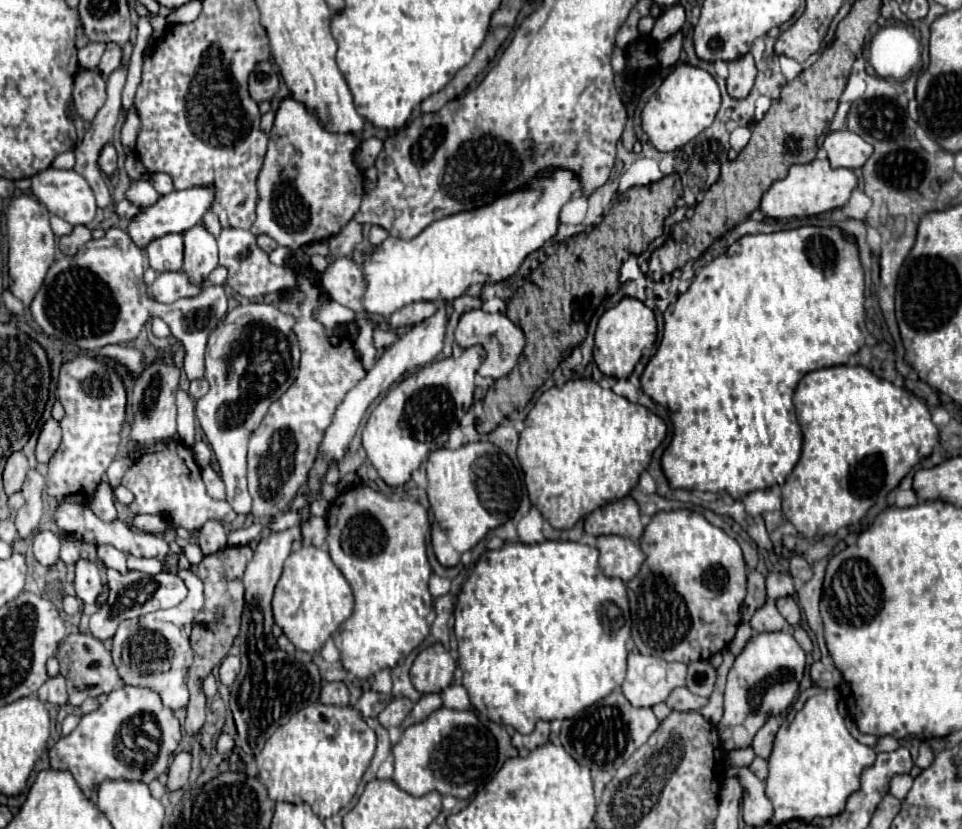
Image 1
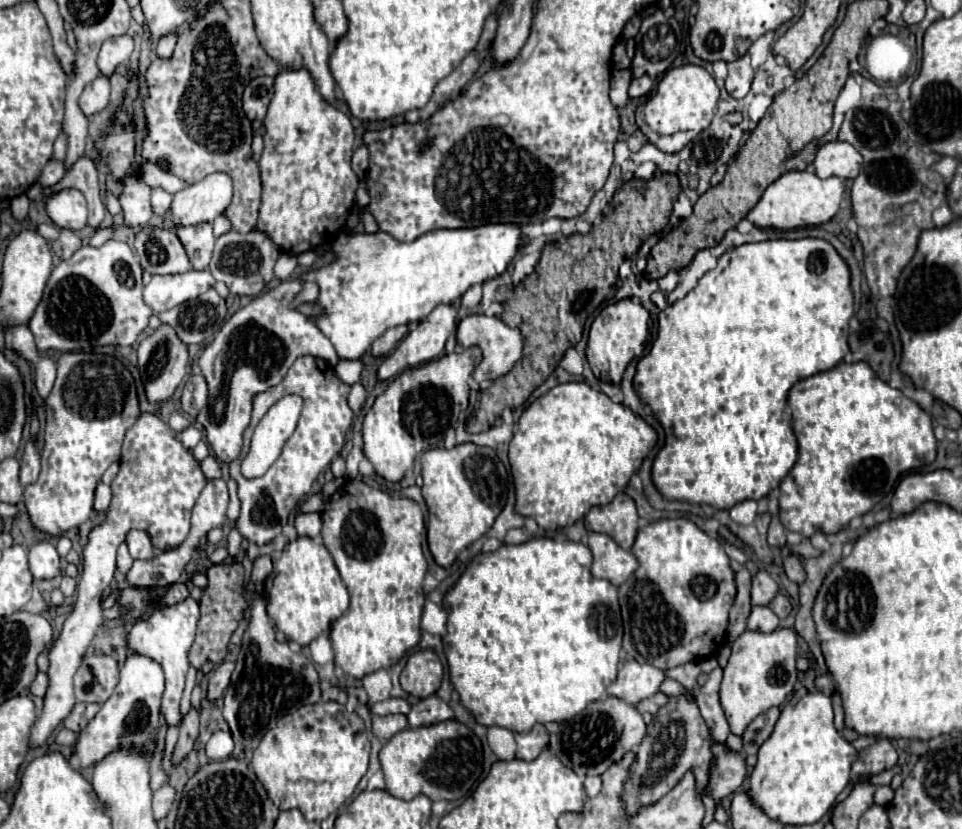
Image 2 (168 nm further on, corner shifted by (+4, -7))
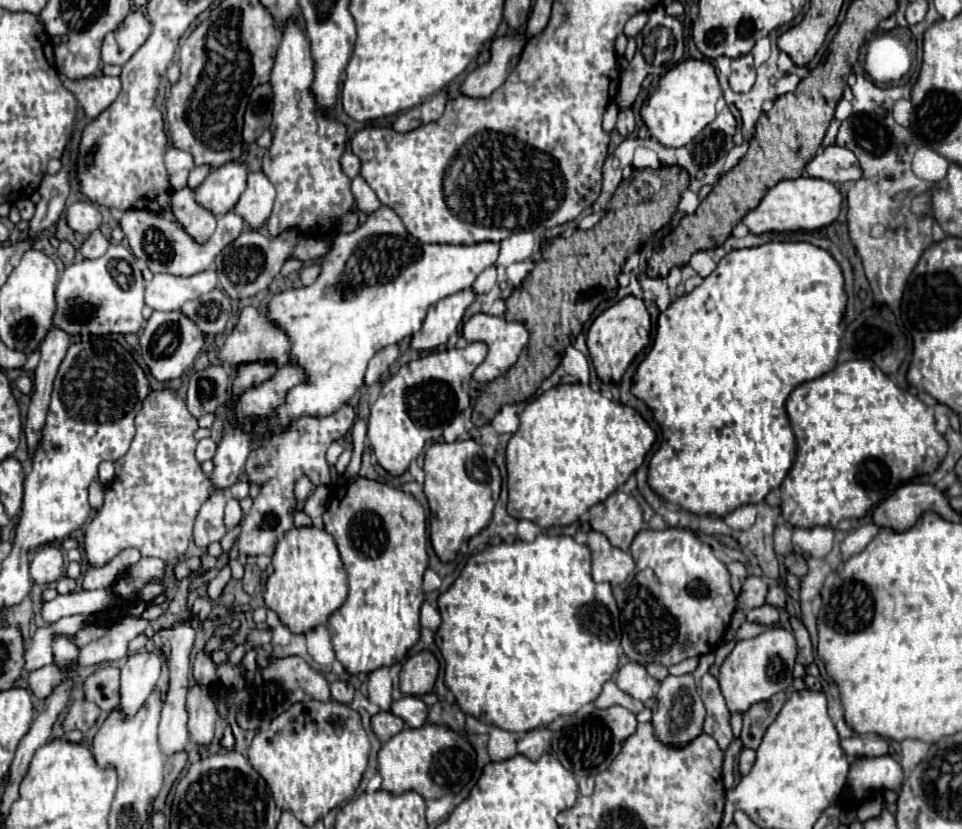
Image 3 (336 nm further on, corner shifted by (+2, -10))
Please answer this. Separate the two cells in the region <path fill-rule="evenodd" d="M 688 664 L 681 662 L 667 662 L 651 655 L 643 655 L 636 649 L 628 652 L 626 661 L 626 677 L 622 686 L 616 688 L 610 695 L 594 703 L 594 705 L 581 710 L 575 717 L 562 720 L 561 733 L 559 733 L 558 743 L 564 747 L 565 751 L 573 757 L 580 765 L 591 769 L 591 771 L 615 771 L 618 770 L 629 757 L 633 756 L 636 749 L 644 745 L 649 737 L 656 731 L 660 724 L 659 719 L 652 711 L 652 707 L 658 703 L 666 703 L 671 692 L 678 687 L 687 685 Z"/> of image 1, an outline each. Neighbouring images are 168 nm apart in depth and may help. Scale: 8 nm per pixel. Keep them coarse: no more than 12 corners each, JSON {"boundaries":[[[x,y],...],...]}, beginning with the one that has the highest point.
{"boundaries":[[[628,652],[620,688],[633,707],[666,703],[688,664]],[[621,688],[562,720],[558,743],[618,770],[660,724]]]}

